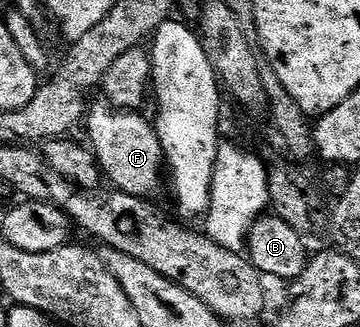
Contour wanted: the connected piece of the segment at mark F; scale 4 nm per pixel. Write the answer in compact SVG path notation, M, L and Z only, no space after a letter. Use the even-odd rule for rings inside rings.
M106 103L92 104L85 117L89 148L99 161L102 176L112 181L114 188L129 196L150 198L165 181L165 166L161 143L154 124L139 111L120 111Z

